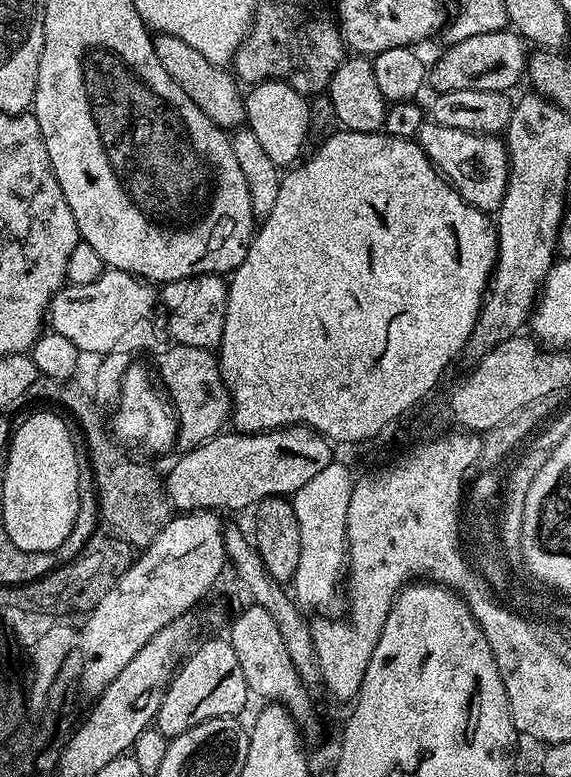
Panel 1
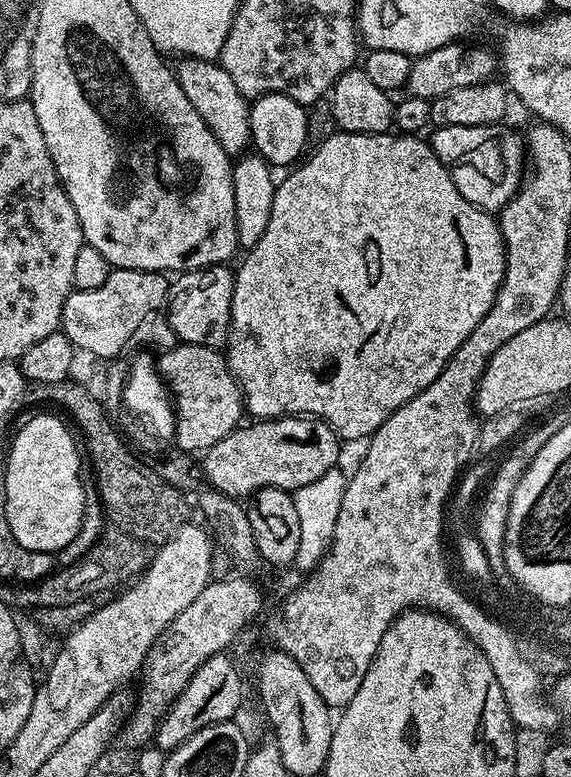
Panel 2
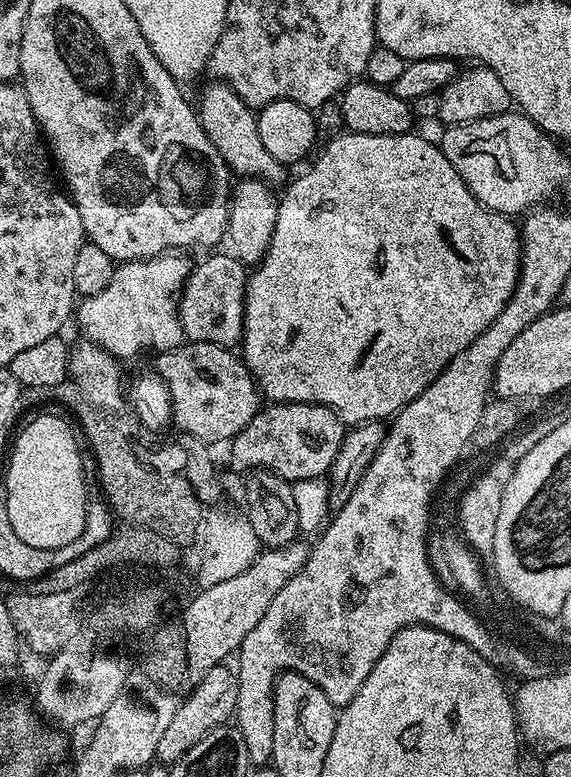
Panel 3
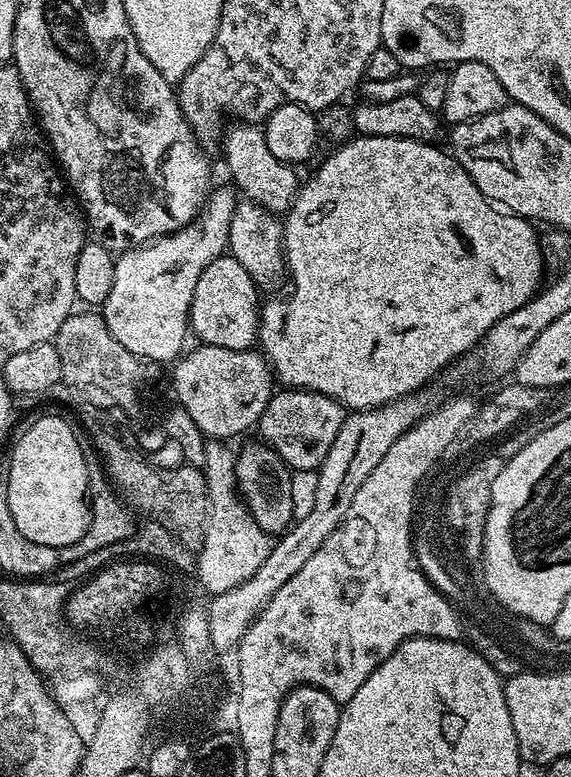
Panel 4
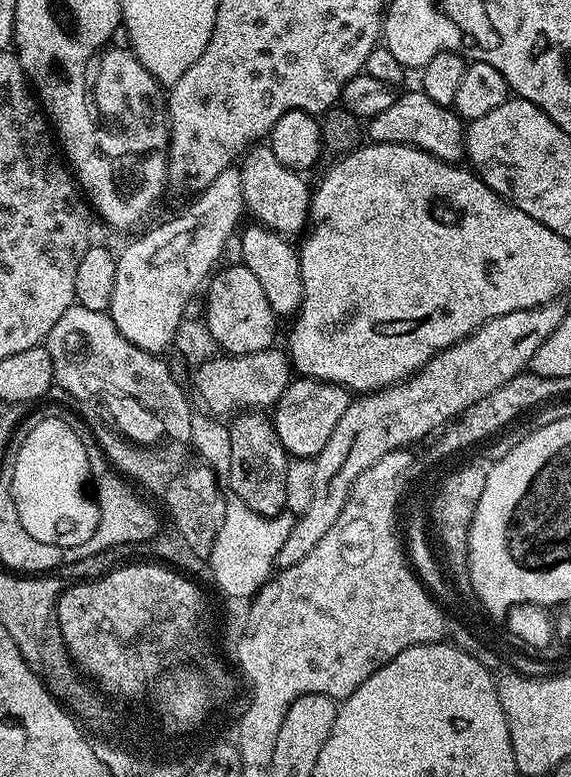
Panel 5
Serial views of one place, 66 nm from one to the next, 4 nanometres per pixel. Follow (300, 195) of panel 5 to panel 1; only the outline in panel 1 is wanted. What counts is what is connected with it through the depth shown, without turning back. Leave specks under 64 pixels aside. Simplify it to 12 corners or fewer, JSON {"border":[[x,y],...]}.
{"border":[[182,38],[154,54],[190,102],[225,130],[245,123],[242,88],[227,67]]}

